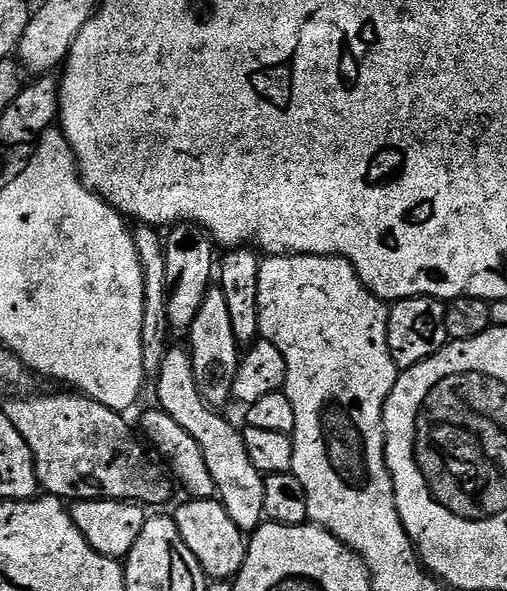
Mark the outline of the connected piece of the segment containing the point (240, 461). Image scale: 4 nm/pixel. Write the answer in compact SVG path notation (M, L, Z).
M172 345L168 349L165 360L161 360L159 377L154 379L153 386L159 397L158 409L173 416L173 420L177 420L177 424L181 424L181 428L185 428L185 432L197 440L205 468L209 468L209 476L213 476L215 494L225 512L229 512L229 520L233 520L233 524L237 524L244 535L254 534L265 521L265 476L253 464L253 460L249 460L249 452L245 452L243 430L235 427L229 419L222 418L216 407L201 398L194 383L191 355L182 345Z

